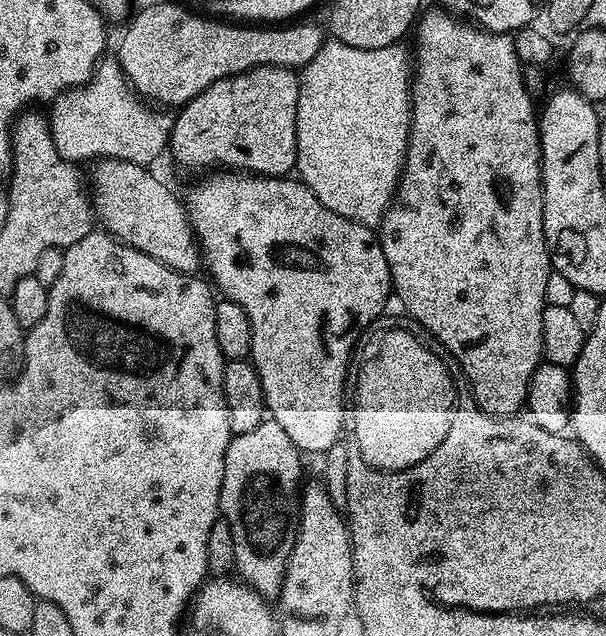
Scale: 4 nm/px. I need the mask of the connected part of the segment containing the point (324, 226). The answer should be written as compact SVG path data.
M213 171L201 179L198 185L190 187L189 194L184 194L185 209L189 212L189 222L193 225L193 232L199 242L204 268L209 268L208 276L212 284L224 300L239 303L239 307L247 311L247 319L251 319L251 360L263 383L268 416L275 423L279 423L283 431L287 431L291 443L295 443L295 447L300 449L302 454L323 455L342 440L343 430L347 425L347 413L341 410L341 392L345 389L345 372L349 369L349 356L353 353L357 328L368 330L374 319L386 312L385 300L393 293L391 271L387 267L387 259L383 259L383 247L378 234L370 226L343 219L343 215L335 215L335 211L327 211L327 207L323 207L323 203L315 199L313 192L302 181L289 175L258 177L244 171Z

